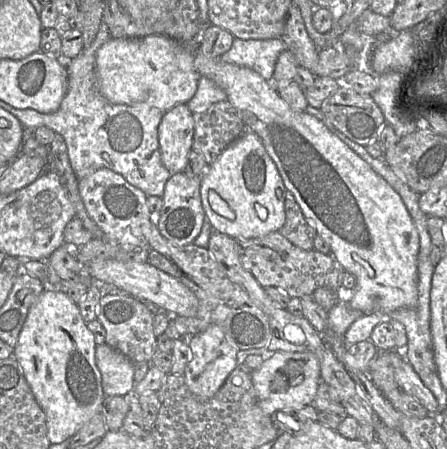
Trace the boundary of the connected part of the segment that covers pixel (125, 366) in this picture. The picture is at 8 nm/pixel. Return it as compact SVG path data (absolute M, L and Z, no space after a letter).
M100 344L96 346L95 359L101 373L102 389L105 396L124 396L135 388L134 363L128 357L107 344Z

